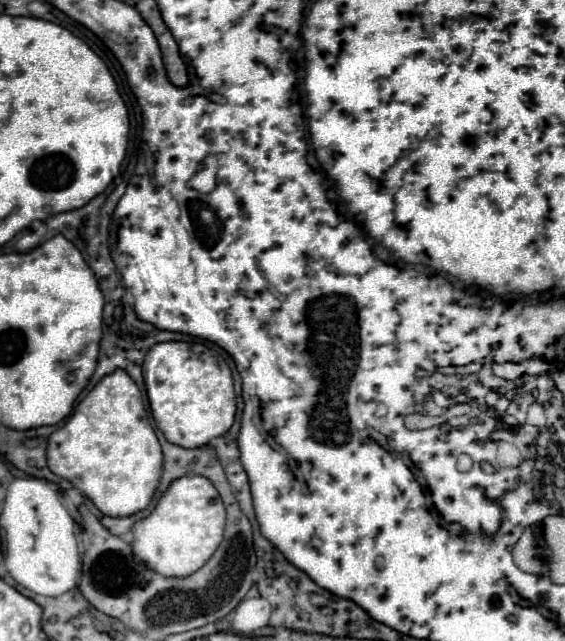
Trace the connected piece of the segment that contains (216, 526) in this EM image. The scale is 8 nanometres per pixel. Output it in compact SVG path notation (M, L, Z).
M184 475L170 483L154 511L132 527L132 557L162 577L184 579L214 555L223 540L226 509L216 487L200 475Z

